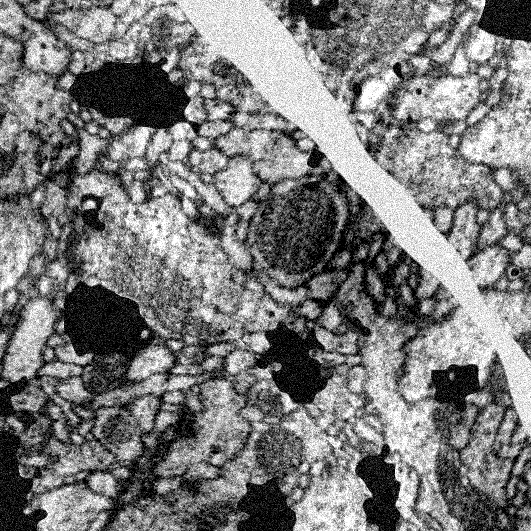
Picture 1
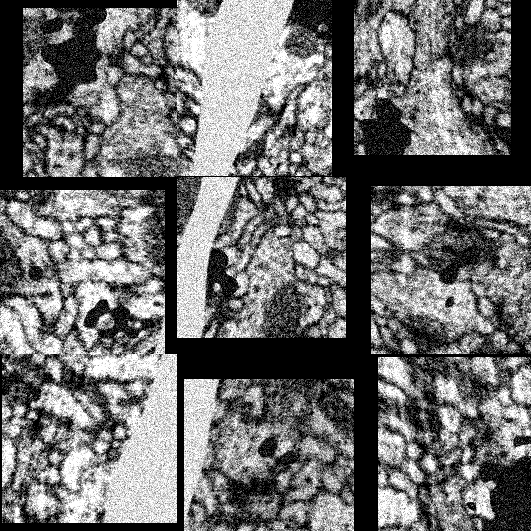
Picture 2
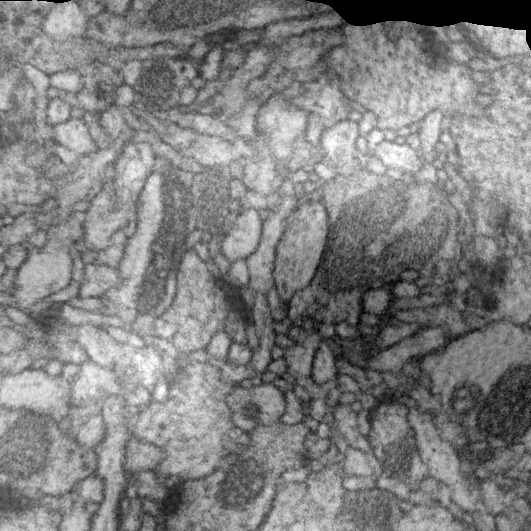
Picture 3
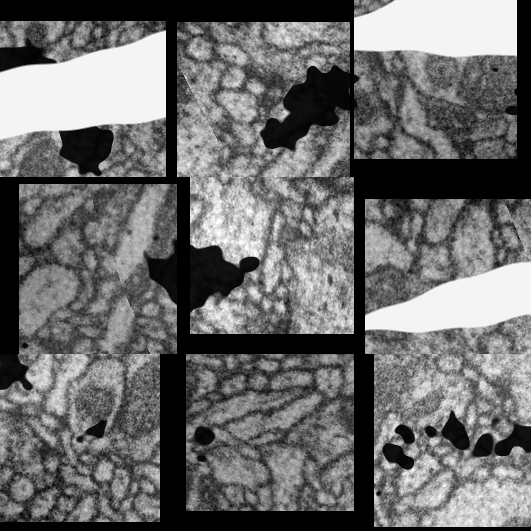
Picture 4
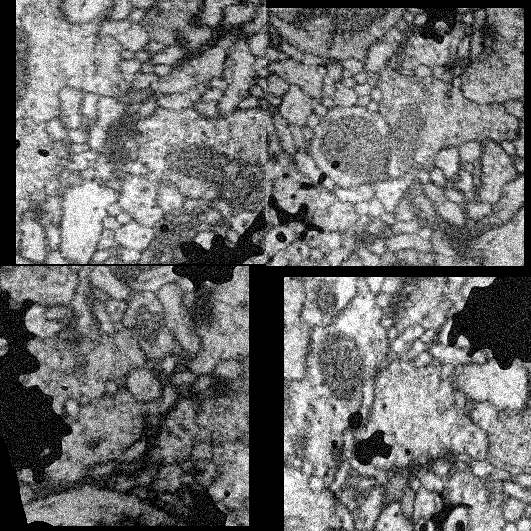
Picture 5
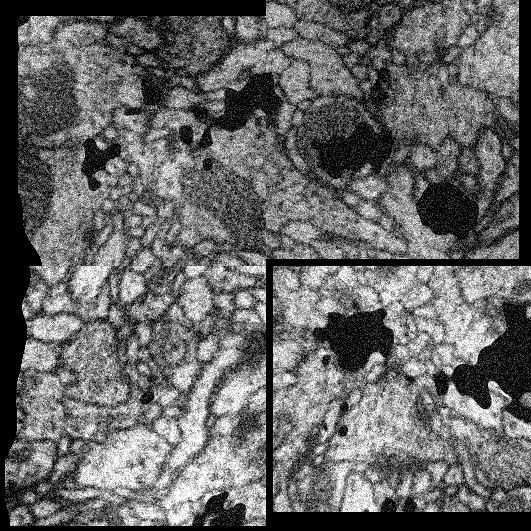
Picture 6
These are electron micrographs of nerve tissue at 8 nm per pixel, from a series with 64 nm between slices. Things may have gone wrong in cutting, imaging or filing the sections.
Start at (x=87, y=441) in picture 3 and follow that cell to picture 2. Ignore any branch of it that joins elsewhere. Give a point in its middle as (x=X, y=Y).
(x=449, y=417)

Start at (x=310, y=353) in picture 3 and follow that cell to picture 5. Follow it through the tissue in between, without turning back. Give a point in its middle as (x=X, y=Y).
(x=342, y=359)

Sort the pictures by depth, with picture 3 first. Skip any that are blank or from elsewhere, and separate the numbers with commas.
3, 4, 2, 5, 1, 6

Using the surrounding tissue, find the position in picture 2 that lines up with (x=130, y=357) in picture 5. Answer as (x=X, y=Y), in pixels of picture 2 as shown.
(x=507, y=405)

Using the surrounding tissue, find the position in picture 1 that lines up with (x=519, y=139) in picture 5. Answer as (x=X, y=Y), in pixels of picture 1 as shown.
(x=494, y=212)

